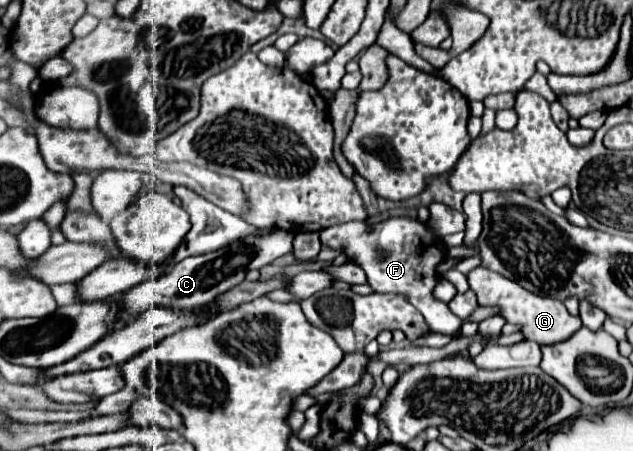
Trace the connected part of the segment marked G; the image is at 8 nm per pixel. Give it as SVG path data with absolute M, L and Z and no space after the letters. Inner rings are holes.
M483 266L473 268L467 274L469 286L471 290L477 294L477 302L479 306L497 306L499 308L499 316L503 317L508 323L519 324L521 332L527 340L539 342L541 346L545 344L555 344L555 342L563 342L565 338L569 338L571 334L575 334L583 324L579 316L571 316L565 308L563 302L553 300L553 298L543 298L537 296L525 288L521 288L519 284L515 284L513 280L491 272Z

